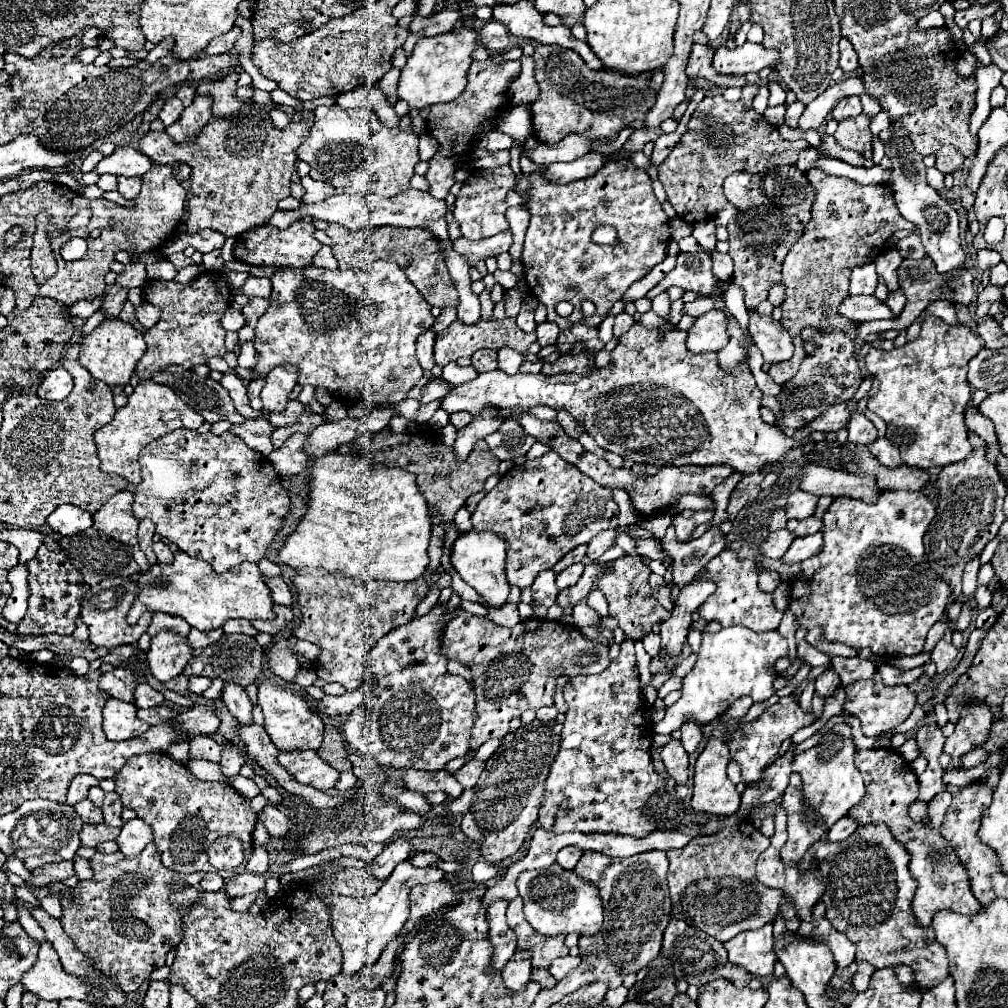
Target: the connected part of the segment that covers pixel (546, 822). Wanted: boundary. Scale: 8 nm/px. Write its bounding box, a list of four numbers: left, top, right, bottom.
[539,639,663,837]

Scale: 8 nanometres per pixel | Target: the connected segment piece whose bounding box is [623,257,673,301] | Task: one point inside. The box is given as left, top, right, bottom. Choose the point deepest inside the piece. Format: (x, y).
(640, 288)

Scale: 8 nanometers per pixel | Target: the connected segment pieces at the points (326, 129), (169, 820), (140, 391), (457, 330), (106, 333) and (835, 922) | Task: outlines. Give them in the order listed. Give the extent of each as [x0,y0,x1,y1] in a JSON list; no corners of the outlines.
[[297,103,419,203],[115,753,255,879],[95,379,203,485],[435,319,535,367],[79,319,147,387],[801,825,949,987]]

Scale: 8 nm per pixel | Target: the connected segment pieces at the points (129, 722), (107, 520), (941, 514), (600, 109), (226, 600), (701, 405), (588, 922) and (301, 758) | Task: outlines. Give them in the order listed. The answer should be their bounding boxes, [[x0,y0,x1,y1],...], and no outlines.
[[103,697,149,741],[93,491,139,545],[923,433,1007,607],[529,45,657,145],[129,551,273,631],[441,323,885,505],[517,865,603,935],[277,751,339,791]]

